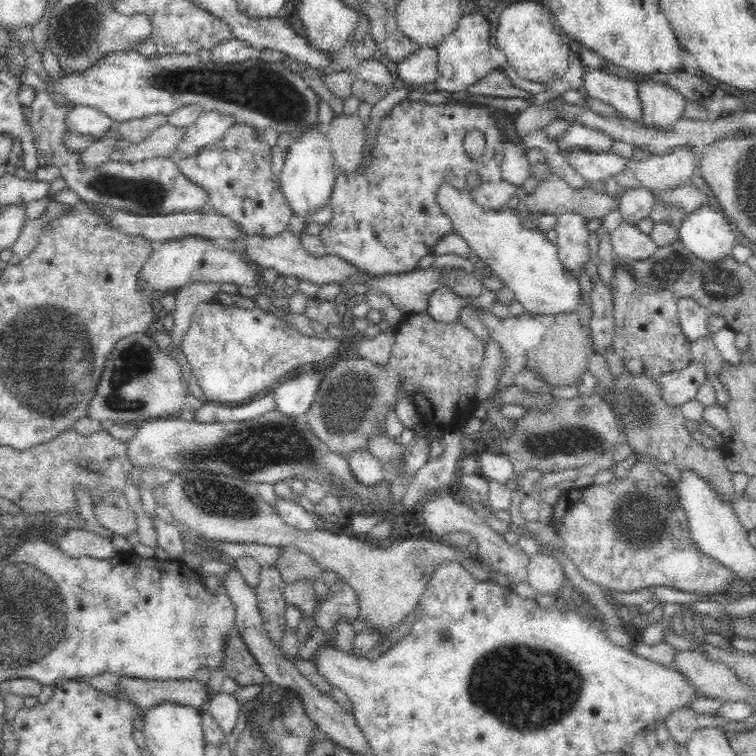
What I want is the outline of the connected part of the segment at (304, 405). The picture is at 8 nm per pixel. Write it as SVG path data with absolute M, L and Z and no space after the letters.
M323 372L303 374L275 386L272 393L276 413L290 419L304 417L316 396L316 388L321 382L322 375Z

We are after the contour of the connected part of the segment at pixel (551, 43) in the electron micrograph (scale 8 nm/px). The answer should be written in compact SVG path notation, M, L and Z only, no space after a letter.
M518 2L506 6L501 12L496 28L497 47L504 53L504 58L520 78L530 82L546 84L560 78L569 65L567 37L552 22L550 16L538 2Z

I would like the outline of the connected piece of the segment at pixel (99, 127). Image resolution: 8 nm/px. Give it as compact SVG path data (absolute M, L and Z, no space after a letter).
M76 105L66 114L64 124L68 133L102 138L115 122L98 109Z

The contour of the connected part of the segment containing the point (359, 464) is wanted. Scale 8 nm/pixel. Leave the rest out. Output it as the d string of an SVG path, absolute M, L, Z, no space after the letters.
M356 452L347 462L350 473L361 486L374 488L374 486L384 483L388 476L388 470L384 464L369 452Z

